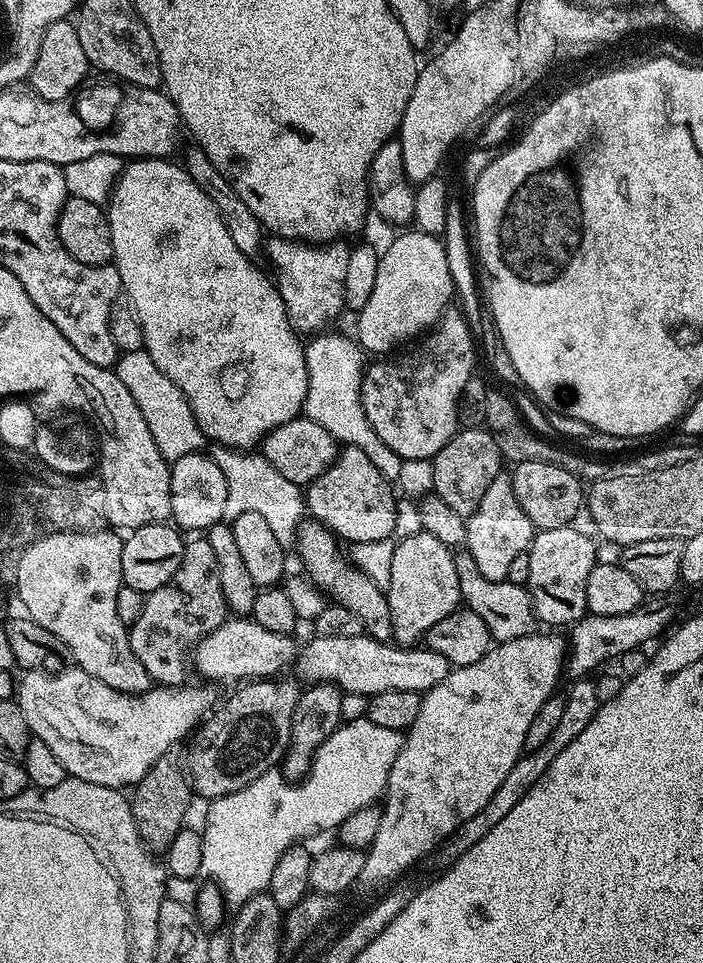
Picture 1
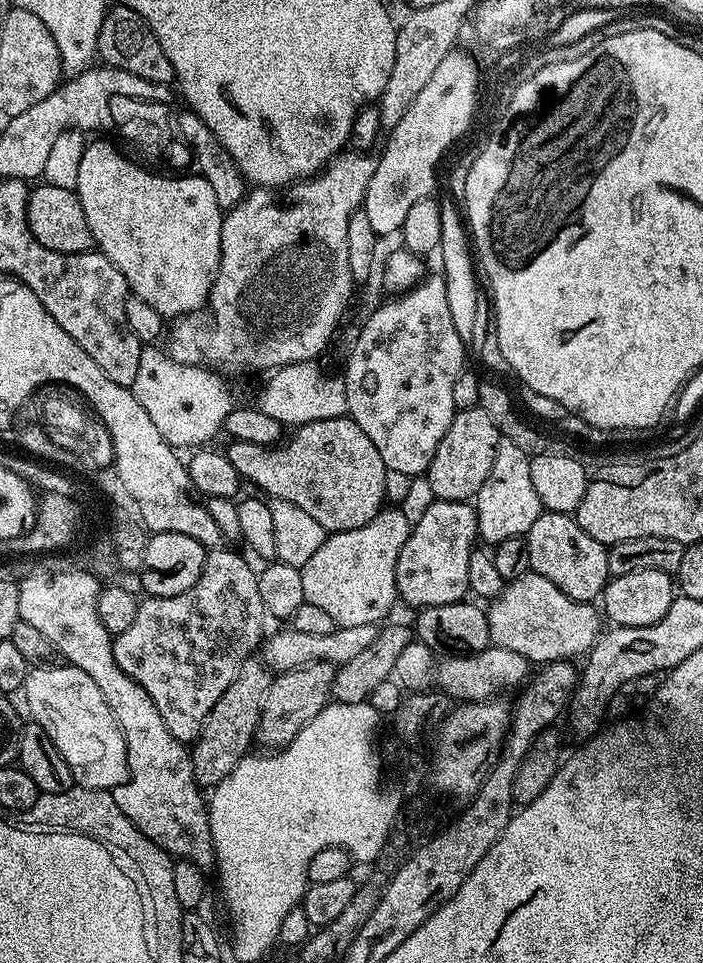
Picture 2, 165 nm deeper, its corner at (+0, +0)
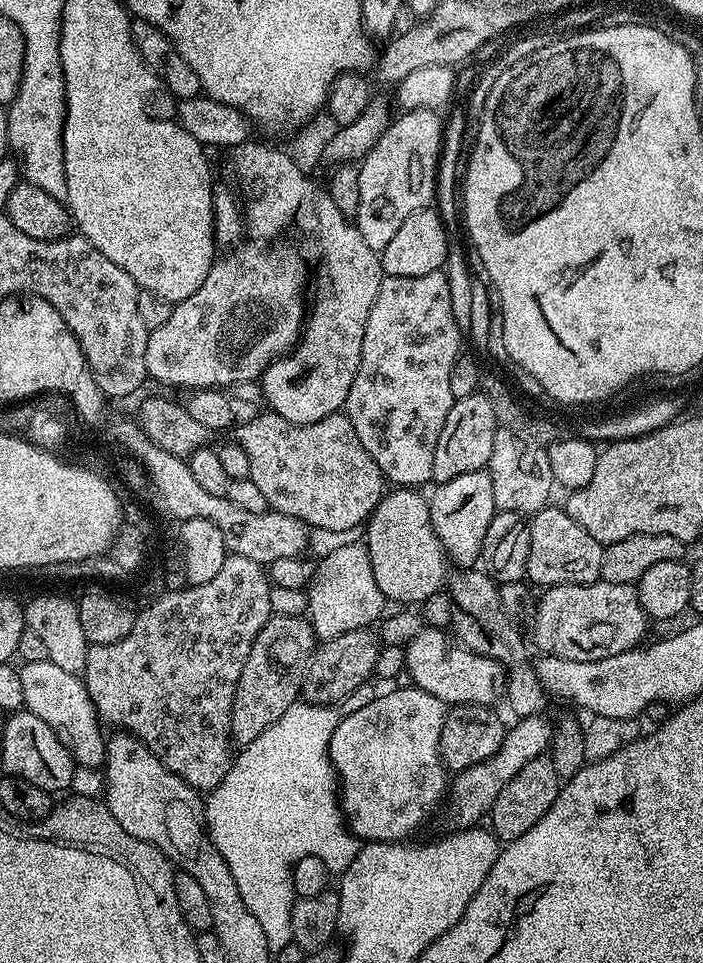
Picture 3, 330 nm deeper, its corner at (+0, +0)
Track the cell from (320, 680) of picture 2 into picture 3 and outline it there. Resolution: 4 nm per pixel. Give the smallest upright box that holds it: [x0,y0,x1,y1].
[302,628,381,704]

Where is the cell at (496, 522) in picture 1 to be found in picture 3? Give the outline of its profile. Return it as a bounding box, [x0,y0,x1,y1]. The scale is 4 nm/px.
[486,428,554,514]

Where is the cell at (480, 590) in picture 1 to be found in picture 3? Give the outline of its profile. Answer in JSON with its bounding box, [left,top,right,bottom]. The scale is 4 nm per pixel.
[531,579,650,662]

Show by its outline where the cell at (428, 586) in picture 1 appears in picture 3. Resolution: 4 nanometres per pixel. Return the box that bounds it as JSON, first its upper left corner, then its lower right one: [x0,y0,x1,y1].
[428,470,498,569]

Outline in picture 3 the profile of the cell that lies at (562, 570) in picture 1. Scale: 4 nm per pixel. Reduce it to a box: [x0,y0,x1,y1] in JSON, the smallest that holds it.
[526,506,604,589]

